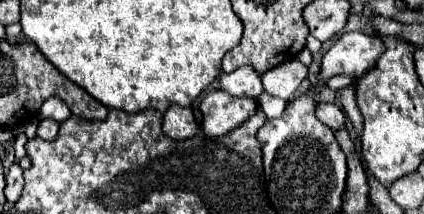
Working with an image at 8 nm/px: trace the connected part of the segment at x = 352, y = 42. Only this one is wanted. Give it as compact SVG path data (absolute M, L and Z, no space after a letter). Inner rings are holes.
M346 32L324 54L320 80L326 84L328 78L336 74L352 74L360 78L376 64L376 58L382 54L382 50L384 50L384 42L380 36Z

